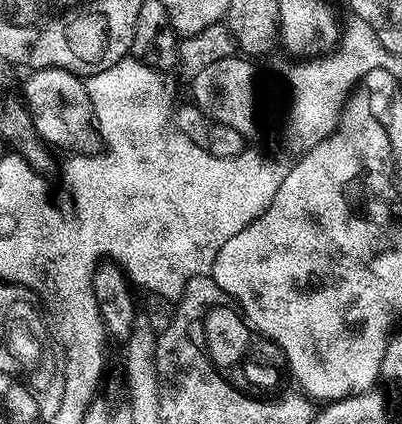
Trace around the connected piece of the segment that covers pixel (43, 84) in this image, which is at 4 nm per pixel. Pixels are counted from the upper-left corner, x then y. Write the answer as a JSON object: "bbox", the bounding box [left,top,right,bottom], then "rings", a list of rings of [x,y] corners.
{"bbox":[24,69,100,156],"rings":[[[42,69],[33,71],[26,82],[24,100],[30,110],[36,130],[42,139],[53,149],[66,152],[70,156],[97,153],[100,137],[95,126],[95,103],[90,100],[87,83],[77,74],[66,69]]]}

